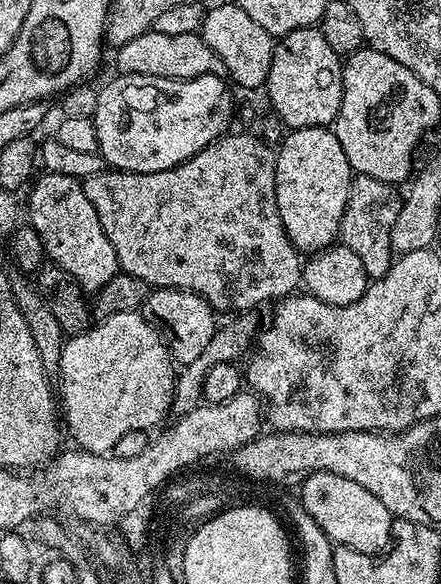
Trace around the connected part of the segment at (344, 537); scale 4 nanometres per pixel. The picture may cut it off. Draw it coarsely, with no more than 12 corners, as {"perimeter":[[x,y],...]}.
{"perimeter":[[319,470],[303,508],[335,547],[378,556],[395,519],[356,480]]}

